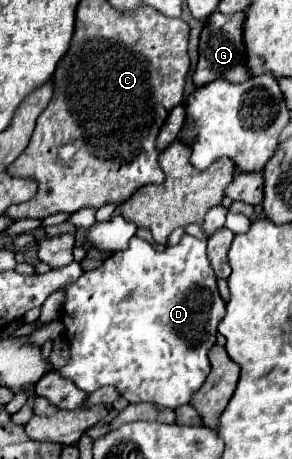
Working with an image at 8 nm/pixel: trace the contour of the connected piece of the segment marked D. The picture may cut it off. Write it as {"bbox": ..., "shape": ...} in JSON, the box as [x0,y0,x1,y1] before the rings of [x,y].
{"bbox":[57,234,225,408],"shape":[[[185,234],[181,238],[181,242],[177,246],[167,246],[163,252],[157,252],[149,242],[133,236],[127,250],[121,250],[121,252],[115,252],[111,254],[99,268],[91,270],[91,272],[83,272],[81,278],[69,286],[65,286],[65,304],[63,304],[63,324],[65,324],[65,334],[69,334],[69,360],[63,368],[59,368],[57,372],[65,378],[65,380],[71,380],[77,388],[85,390],[87,394],[103,388],[103,386],[115,386],[123,398],[127,398],[129,402],[149,402],[149,404],[155,404],[155,406],[165,406],[165,408],[177,408],[177,406],[183,406],[183,404],[189,404],[193,394],[203,386],[207,374],[209,374],[209,350],[213,348],[215,344],[215,336],[217,336],[217,326],[219,322],[223,320],[225,316],[225,302],[221,300],[219,296],[219,290],[217,290],[217,278],[213,274],[213,268],[207,260],[207,242],[205,240],[199,240],[195,236],[189,236]]]}

